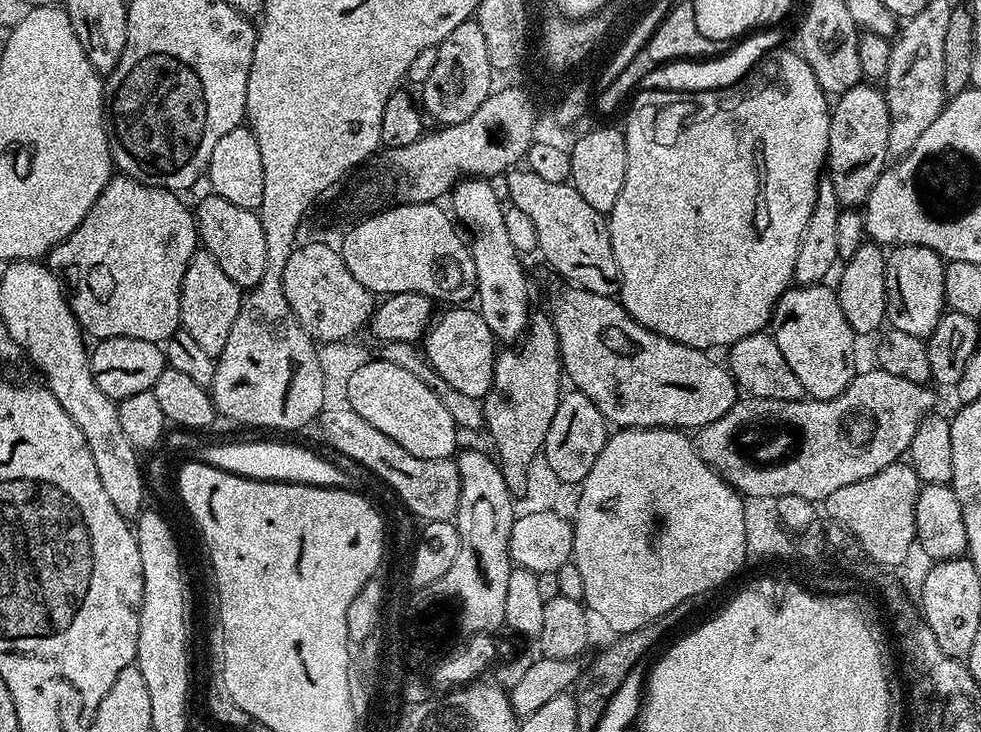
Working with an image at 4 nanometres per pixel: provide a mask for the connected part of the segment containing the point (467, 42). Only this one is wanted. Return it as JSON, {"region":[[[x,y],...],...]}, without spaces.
{"region":[[[475,18],[462,22],[462,26],[458,26],[458,30],[450,30],[448,37],[436,48],[434,70],[430,70],[430,78],[420,88],[421,107],[439,125],[448,127],[461,124],[491,95],[494,86],[492,76],[494,69],[490,54],[486,54],[486,38],[482,35],[482,26],[478,26]]]}

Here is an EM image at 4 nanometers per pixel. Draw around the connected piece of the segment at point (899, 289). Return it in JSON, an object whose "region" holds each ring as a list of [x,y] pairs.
{"region":[[[901,244],[891,249],[888,256],[888,315],[887,323],[898,330],[906,330],[906,334],[914,334],[926,338],[938,326],[941,316],[946,311],[944,303],[944,266],[945,259],[934,250],[926,246],[914,246],[913,244]]]}

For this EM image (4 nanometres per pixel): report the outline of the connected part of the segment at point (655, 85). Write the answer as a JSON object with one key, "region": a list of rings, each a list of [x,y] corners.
{"region":[[[772,26],[767,30],[753,31],[751,34],[745,35],[735,46],[732,46],[737,46],[737,48],[730,49],[725,56],[717,55],[715,58],[669,60],[657,63],[656,67],[650,70],[650,74],[647,74],[646,78],[642,78],[639,87],[650,92],[682,93],[713,92],[715,88],[728,88],[732,84],[739,84],[741,78],[747,76],[762,57],[773,52],[775,48],[781,47],[780,30],[779,27]]]}

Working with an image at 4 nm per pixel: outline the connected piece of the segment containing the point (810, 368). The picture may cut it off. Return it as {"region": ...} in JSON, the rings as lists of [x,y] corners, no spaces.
{"region":[[[824,282],[789,286],[772,309],[770,321],[782,358],[790,362],[790,370],[798,374],[798,382],[802,382],[805,393],[813,400],[840,396],[854,375],[852,351],[858,337],[850,322],[846,322],[835,291],[828,286]]]}

